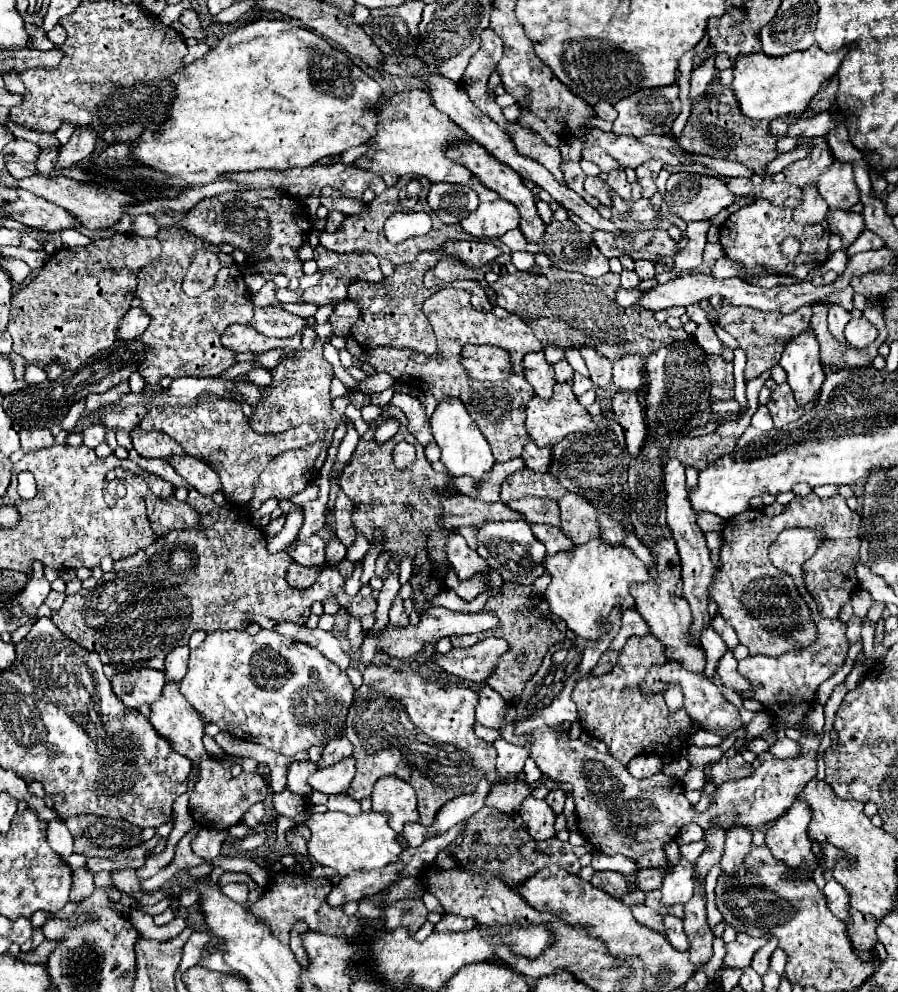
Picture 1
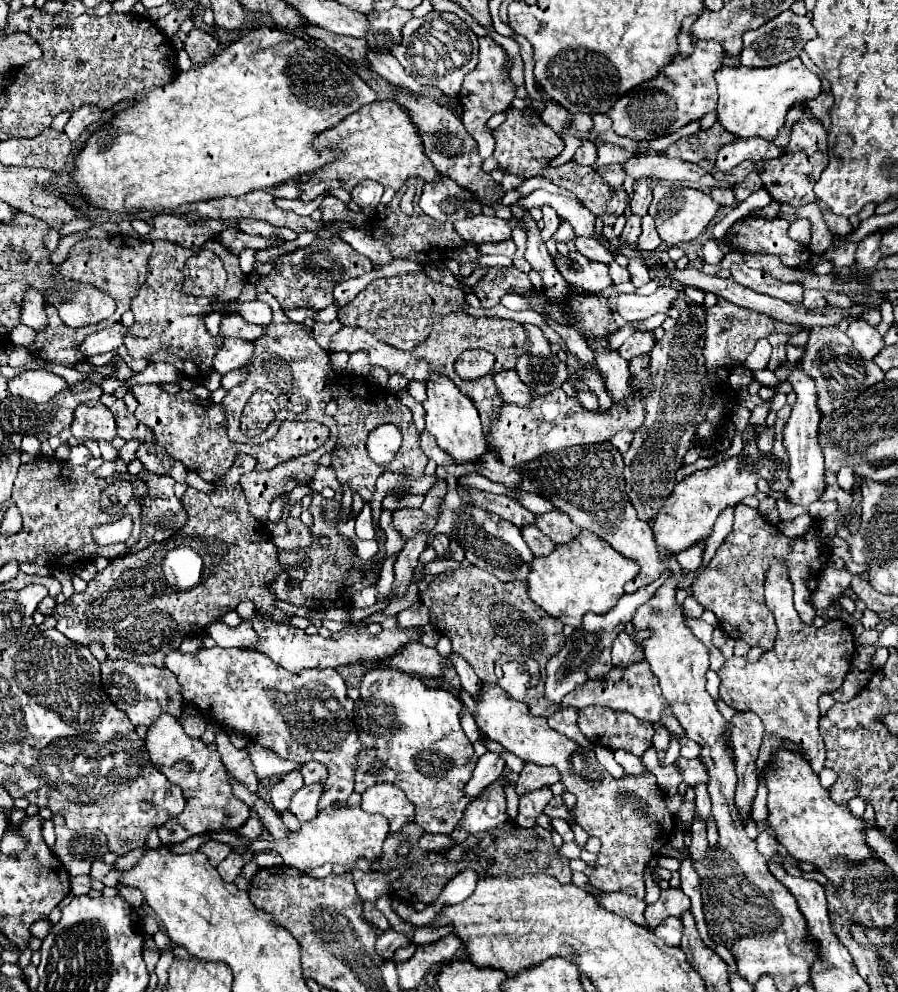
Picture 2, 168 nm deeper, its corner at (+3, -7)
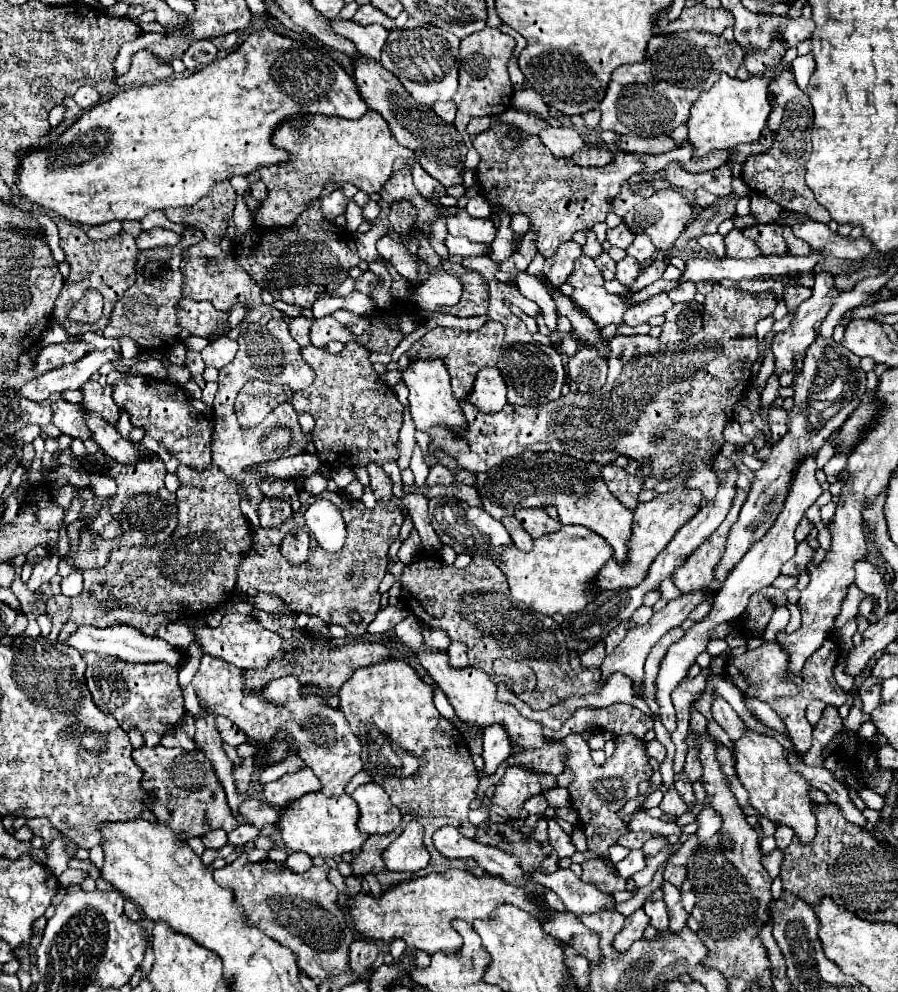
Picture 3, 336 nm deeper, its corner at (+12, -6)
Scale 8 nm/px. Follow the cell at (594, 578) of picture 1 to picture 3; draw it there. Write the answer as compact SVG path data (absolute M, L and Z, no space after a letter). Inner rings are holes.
M562 525L556 533L548 533L534 539L532 551L520 551L516 547L504 549L496 559L496 567L506 575L510 593L528 605L528 609L542 615L568 615L580 611L588 601L596 601L592 579L600 567L614 555L612 547L594 531L580 525Z

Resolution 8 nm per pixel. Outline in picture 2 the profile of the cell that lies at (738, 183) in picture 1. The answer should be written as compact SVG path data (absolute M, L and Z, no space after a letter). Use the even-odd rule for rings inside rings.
M713 188L711 190L711 196L717 204L721 206L733 206L735 204L735 194L733 190L727 190L727 188Z

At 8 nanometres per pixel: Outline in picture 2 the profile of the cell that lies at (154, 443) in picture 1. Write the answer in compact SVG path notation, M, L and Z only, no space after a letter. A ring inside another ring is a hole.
M103 394L101 402L105 406L111 408L111 412L115 414L117 420L117 436L121 436L123 440L137 440L141 444L145 442L155 442L153 434L147 430L147 426L143 422L137 422L137 418L127 410L123 400L115 400L111 394Z

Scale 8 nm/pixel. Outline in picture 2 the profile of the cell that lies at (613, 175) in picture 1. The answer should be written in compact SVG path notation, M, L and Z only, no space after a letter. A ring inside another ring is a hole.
M609 164L609 166L597 166L597 174L603 178L605 184L617 188L623 184L625 180L625 172L621 168L621 164Z

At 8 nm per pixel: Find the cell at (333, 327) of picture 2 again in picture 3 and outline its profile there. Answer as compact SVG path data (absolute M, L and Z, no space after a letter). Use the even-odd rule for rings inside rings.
M294 317L294 319L292 319L292 323L288 325L288 329L290 329L292 337L298 341L298 345L300 345L300 347L310 345L308 335L310 335L310 325L312 325L312 321L314 321L314 319L308 319L308 317Z

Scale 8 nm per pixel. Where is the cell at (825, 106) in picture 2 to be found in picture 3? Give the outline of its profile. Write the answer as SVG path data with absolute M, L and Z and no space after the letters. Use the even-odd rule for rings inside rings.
M812 53L796 57L796 59L792 61L792 69L794 69L794 75L796 75L798 87L806 91L808 81L810 81L810 77L812 77L812 73L814 73L814 57L812 57Z

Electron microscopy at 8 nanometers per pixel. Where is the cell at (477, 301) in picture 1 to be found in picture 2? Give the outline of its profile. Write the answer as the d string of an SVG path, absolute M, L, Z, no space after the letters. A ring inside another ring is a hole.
M423 270L411 272L405 276L393 278L377 278L365 290L357 294L357 298L339 310L339 320L345 326L361 326L369 334L377 336L381 342L399 348L399 350L413 350L419 342L431 332L431 324L439 318L439 314L449 314L453 310L467 310L469 304L465 300L463 290L449 288L433 282L427 278Z

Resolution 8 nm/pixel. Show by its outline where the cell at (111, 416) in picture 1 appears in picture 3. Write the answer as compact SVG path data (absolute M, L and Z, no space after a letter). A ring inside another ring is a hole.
M64 399L52 401L52 423L64 433L70 435L74 439L90 439L92 433L88 431L86 423L84 423L84 407L80 403L68 403Z

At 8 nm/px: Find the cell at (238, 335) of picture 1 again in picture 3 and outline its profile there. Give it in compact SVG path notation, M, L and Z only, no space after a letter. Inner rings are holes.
M220 337L216 341L210 341L206 349L202 349L202 359L206 365L222 369L224 365L228 365L234 355L238 351L238 343L228 339L228 337Z

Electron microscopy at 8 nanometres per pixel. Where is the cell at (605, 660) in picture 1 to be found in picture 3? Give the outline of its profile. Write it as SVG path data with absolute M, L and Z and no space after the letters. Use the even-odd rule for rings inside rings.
M602 643L602 645L590 649L586 655L582 655L580 661L582 661L582 665L586 665L586 667L598 667L598 665L604 661L604 657L606 657L606 653L604 653L604 643Z

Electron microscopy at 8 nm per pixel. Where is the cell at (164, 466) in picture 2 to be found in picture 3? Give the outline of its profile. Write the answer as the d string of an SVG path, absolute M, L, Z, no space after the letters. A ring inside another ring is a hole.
M84 413L84 421L88 425L88 429L92 429L92 439L96 443L100 443L102 451L110 457L114 457L120 463L126 465L134 465L140 461L140 457L136 455L136 447L132 441L122 439L116 431L114 425L108 425L108 421L104 421L104 417L100 417L100 413Z

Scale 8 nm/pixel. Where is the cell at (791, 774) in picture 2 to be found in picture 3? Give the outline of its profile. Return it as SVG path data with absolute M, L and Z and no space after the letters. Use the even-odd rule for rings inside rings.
M750 729L744 731L740 741L734 741L736 753L736 773L750 793L750 805L776 825L788 825L800 837L802 843L810 843L816 835L816 817L812 813L810 797L808 797L808 781L800 777L800 773L792 771L786 757L784 747L770 735L754 733Z

